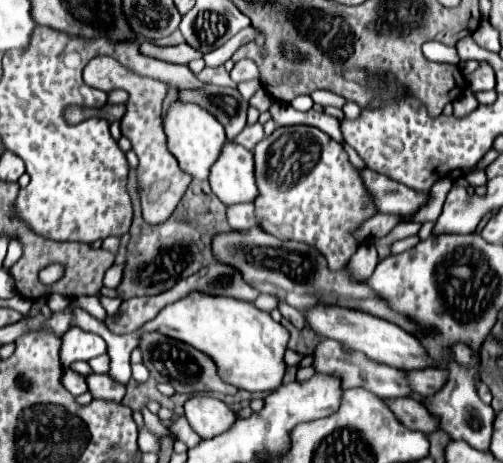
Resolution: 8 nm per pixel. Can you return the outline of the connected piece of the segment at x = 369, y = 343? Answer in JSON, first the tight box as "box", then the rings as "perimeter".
{"box":[306,310,434,370],"perimeter":[[[310,310],[310,314],[306,314],[306,320],[318,334],[342,342],[348,352],[358,350],[364,352],[370,360],[386,362],[402,370],[434,368],[434,360],[430,358],[422,342],[412,334],[406,334],[406,330],[394,326],[392,322],[382,322],[378,318],[370,318],[368,314],[354,314],[354,310]]]}

